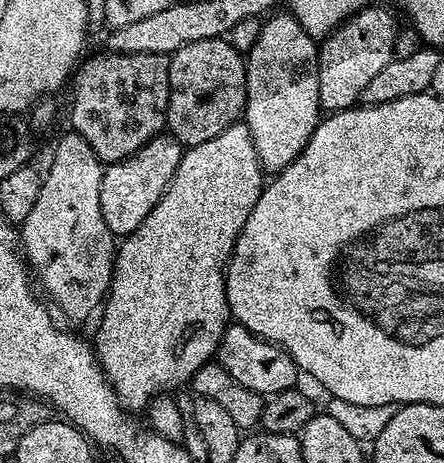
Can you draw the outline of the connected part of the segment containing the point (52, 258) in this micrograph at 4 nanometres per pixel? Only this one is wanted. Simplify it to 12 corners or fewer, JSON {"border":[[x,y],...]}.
{"border":[[73,130],[54,144],[20,251],[66,312],[99,311],[116,240],[104,165]]}

